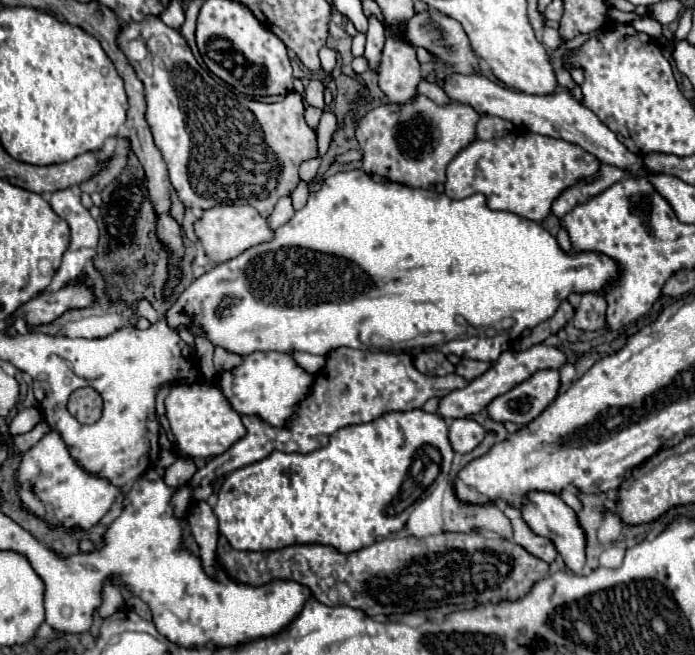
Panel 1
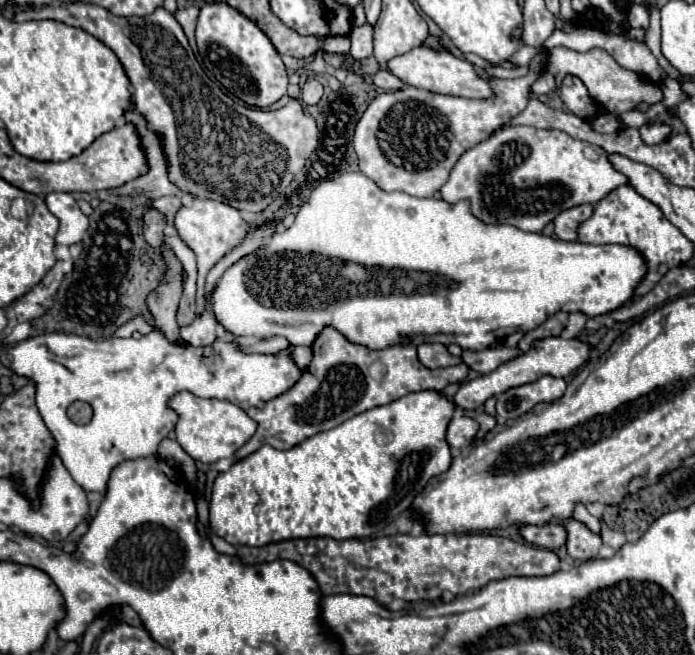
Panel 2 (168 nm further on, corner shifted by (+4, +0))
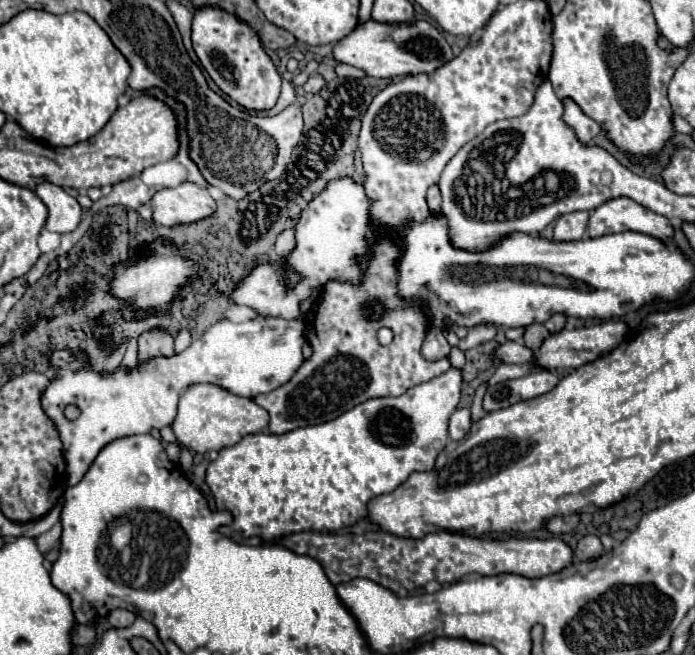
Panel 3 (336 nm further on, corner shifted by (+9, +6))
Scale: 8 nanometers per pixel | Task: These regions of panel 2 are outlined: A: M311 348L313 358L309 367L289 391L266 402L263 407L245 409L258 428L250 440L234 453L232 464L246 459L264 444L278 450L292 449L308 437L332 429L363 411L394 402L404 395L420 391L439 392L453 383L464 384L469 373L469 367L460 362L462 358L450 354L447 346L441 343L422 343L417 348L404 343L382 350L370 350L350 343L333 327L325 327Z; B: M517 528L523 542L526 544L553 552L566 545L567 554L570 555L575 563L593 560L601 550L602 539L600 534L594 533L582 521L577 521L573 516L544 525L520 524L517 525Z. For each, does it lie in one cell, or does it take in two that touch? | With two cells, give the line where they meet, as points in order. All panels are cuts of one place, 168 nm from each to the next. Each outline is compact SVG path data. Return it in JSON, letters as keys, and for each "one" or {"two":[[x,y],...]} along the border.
{"A":{"two":[[417,348],[417,358],[428,368],[445,367],[460,363]]},"B":{"two":[[555,521],[564,528],[566,533],[565,544]]}}

